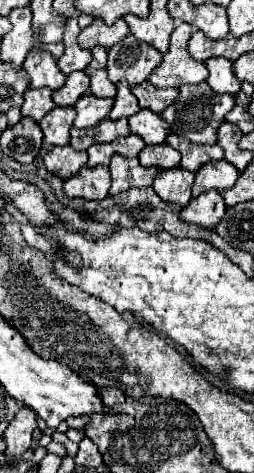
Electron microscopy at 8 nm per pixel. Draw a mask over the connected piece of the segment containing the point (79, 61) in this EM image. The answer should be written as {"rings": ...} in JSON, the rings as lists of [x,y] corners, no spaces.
{"rings":[[[68,19],[66,31],[64,31],[64,37],[62,37],[64,53],[62,53],[62,57],[58,59],[58,67],[62,69],[64,75],[70,75],[72,71],[82,71],[82,69],[86,69],[88,63],[92,61],[90,51],[78,47],[78,43],[76,43],[78,33],[80,33],[78,21],[76,21],[76,19]]]}

